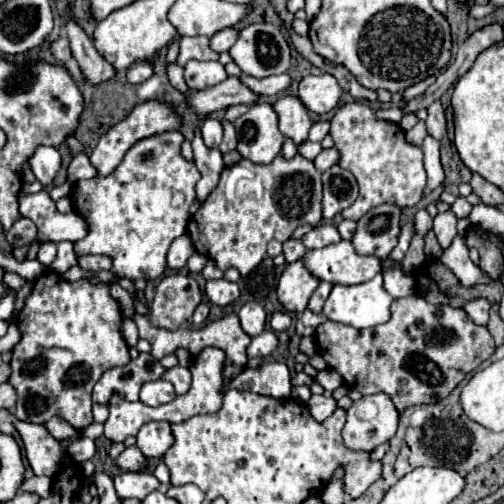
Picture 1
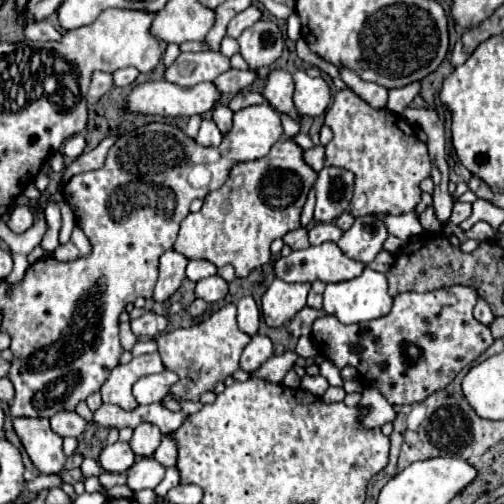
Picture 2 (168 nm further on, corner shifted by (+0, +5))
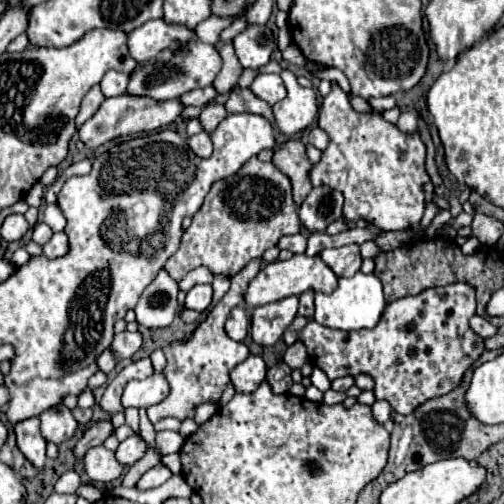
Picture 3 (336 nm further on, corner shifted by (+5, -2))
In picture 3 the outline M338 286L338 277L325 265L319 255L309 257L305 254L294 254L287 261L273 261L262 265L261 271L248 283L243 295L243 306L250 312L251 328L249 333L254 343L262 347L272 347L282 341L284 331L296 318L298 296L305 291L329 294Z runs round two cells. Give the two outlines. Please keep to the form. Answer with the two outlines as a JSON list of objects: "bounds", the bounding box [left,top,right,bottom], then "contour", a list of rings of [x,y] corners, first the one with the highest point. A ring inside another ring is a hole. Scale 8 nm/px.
[{"bounds":[243,254,338,312],"contour":[[[294,254],[287,261],[273,261],[262,265],[261,271],[248,283],[243,295],[243,306],[249,312],[255,307],[266,305],[274,301],[280,301],[285,297],[299,296],[305,291],[315,291],[329,294],[338,286],[338,277],[332,269],[325,265],[319,255],[309,257],[305,254]]]},{"bounds":[249,296,298,347],"contour":[[[290,296],[250,311],[249,333],[254,343],[262,347],[272,347],[282,341],[284,331],[297,316],[298,307],[298,296]]]}]

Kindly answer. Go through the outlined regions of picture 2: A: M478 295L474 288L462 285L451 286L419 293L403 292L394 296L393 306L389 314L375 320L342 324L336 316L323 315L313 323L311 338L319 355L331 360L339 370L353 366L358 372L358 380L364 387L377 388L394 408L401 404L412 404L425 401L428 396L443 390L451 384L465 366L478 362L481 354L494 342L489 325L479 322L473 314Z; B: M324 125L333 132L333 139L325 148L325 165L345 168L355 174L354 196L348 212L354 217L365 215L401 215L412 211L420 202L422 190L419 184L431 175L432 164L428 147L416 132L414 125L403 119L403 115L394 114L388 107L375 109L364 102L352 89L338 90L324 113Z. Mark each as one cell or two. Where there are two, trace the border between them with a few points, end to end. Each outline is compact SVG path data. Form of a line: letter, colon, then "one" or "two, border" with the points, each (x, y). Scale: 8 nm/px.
A: one
B: one

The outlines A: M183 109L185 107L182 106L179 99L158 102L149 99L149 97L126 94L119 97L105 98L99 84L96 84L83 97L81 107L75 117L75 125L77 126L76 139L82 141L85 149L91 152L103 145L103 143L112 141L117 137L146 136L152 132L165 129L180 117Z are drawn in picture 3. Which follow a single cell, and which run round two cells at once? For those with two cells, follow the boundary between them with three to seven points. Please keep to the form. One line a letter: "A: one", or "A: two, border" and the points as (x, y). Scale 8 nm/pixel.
A: two, border (105, 98), (95, 112), (77, 126)

